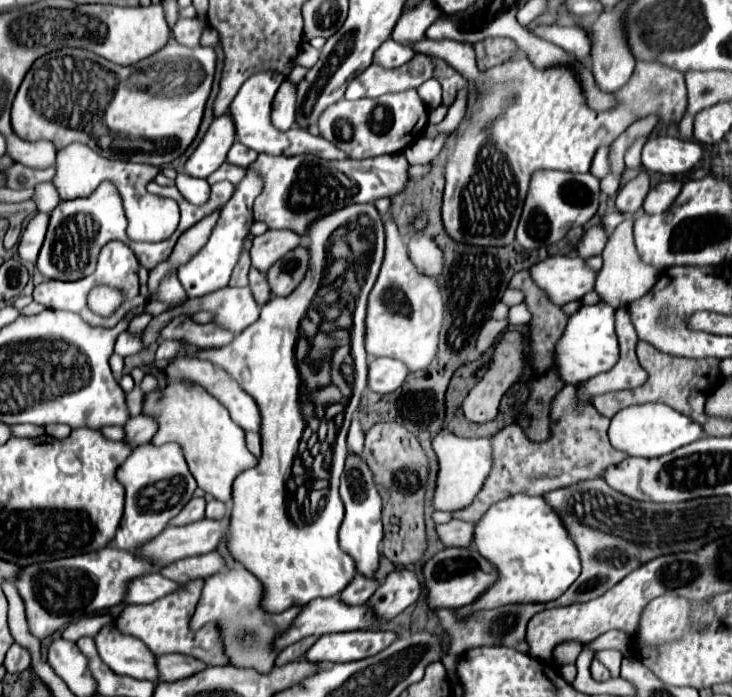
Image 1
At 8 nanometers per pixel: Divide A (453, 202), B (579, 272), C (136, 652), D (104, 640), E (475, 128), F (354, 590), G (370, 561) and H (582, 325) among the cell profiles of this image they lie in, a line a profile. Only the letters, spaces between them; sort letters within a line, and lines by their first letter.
A E
B
C D
F
G
H

